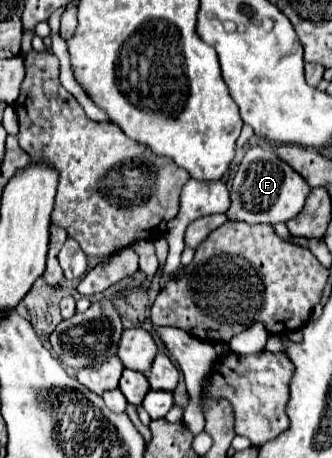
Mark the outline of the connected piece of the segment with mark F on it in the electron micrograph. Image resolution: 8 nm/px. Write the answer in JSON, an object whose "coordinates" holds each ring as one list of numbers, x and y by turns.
{"coordinates":[[253,146,243,156,237,174,231,184,231,206,225,212,229,220,239,220,247,224,275,224,275,222,287,222,293,216,297,216,305,204,305,198,309,194,309,184,299,176,291,166,283,160,279,160,277,152,271,148]]}

